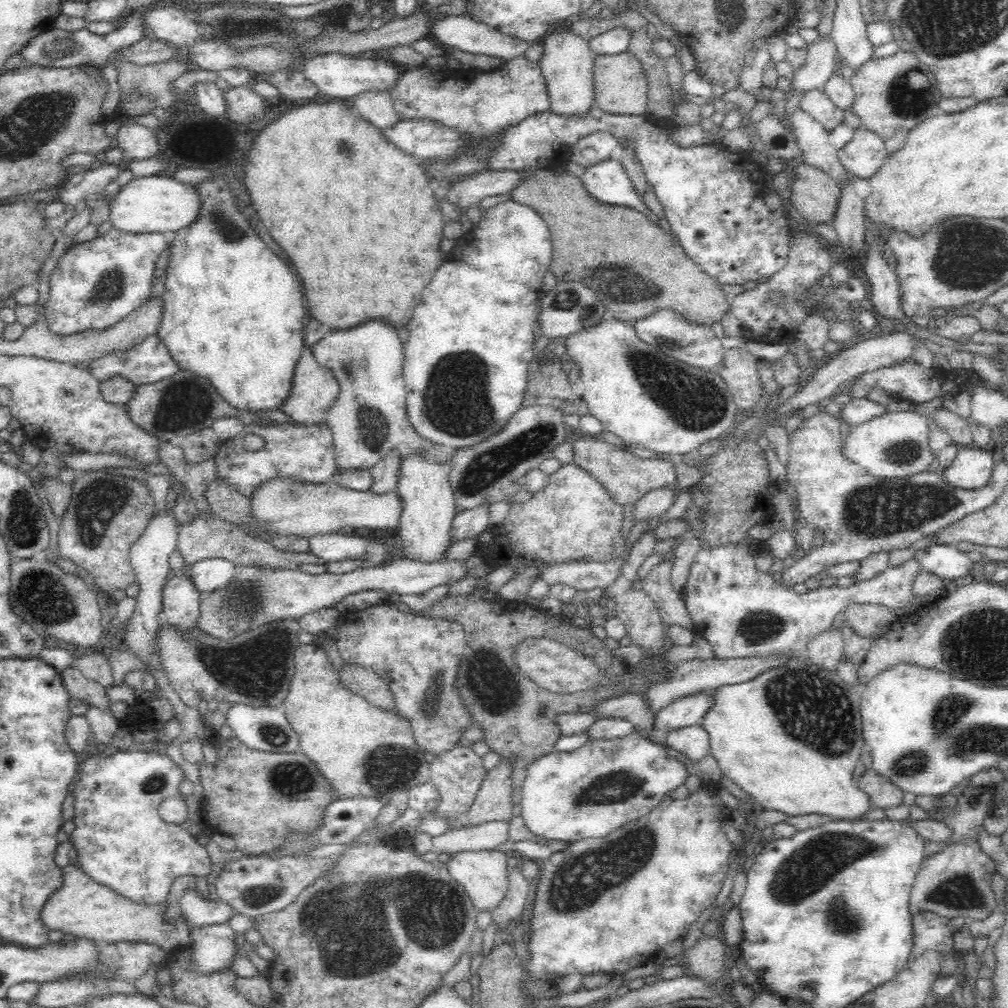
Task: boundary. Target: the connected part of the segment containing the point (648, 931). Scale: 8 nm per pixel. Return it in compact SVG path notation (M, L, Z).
M702 789L682 799L668 797L655 804L647 815L623 824L606 836L569 843L566 849L542 861L532 918L528 923L531 955L529 960L521 958L529 978L548 986L546 974L560 978L576 973L626 973L652 960L668 942L684 938L700 914L715 902L731 869L733 843L720 823L728 818L730 809L725 807L718 793Z

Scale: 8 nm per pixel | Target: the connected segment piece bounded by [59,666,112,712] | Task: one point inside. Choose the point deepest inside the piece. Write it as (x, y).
(79, 687)

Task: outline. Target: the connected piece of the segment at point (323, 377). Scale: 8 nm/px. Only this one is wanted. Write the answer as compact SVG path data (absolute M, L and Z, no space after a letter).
M305 345L296 368L294 368L294 376L292 377L289 395L286 397L283 405L279 406L279 409L284 414L288 414L294 422L304 423L304 425L316 425L326 422L328 411L332 408L332 404L336 400L339 390L339 384L333 377L331 370L320 366L314 360L314 355L309 345Z

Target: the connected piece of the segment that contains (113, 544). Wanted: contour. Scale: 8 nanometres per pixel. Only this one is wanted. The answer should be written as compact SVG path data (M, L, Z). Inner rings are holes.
M105 469L86 471L70 484L72 489L70 502L61 516L58 537L58 550L62 558L69 558L78 567L94 578L95 586L106 595L114 590L124 590L136 582L136 573L131 566L131 546L142 536L144 529L155 513L154 498L144 479L126 477L110 473Z

